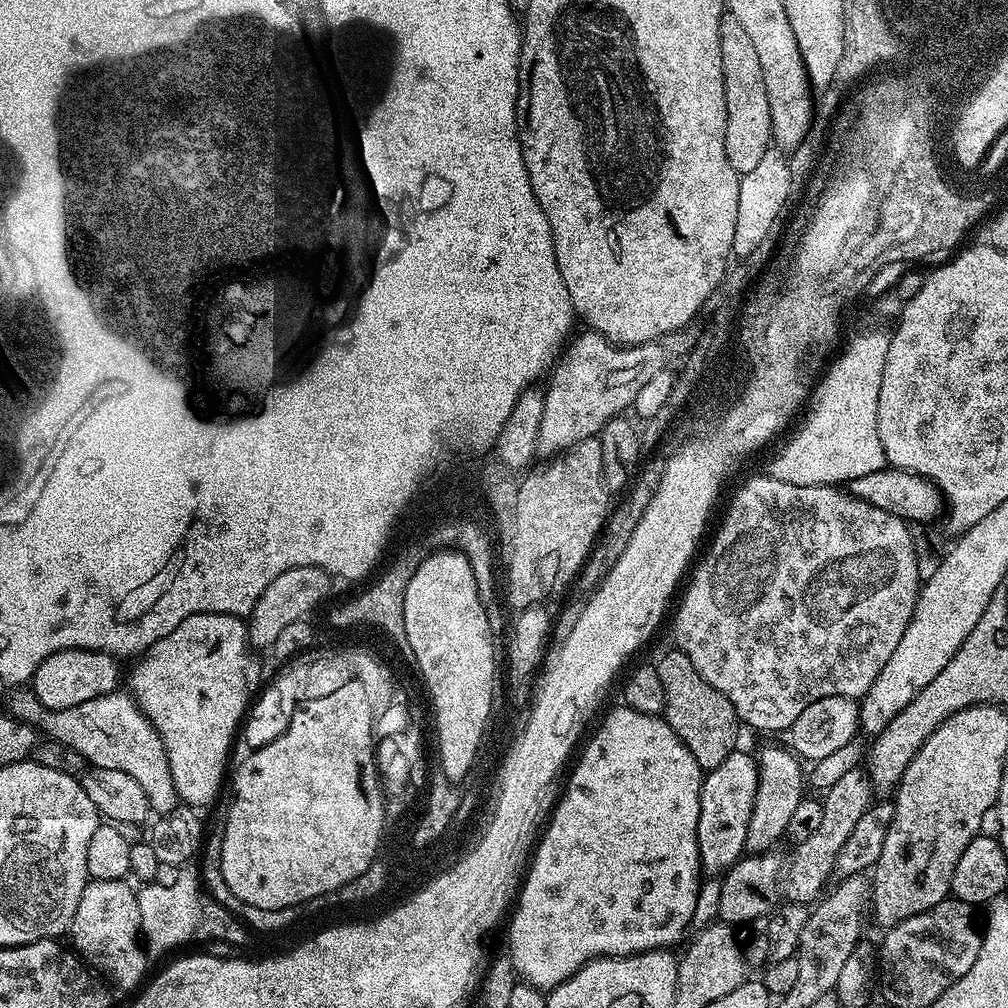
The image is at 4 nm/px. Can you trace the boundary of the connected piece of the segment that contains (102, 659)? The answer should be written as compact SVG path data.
M68 649L51 655L38 668L32 679L32 691L45 708L69 709L92 698L105 696L119 689L120 672L117 659L105 652Z

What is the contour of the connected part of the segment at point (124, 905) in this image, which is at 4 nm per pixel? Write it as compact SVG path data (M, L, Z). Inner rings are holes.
M89 879L86 890L82 890L82 902L78 902L78 910L74 910L67 935L72 936L71 947L76 955L101 977L109 976L120 988L139 989L140 979L144 976L146 949L140 931L138 898L128 883L127 879Z

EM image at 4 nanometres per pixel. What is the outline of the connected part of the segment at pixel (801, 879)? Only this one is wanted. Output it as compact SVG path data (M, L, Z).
M863 767L842 773L829 786L828 793L822 796L821 824L811 838L806 838L806 842L791 849L792 857L786 860L786 867L782 872L782 892L791 903L808 906L821 899L822 893L829 887L828 879L833 879L836 859L842 846L846 846L846 838L850 838L858 818L862 818L862 814L866 814L866 810L874 803L872 795L872 781L868 779L867 771Z

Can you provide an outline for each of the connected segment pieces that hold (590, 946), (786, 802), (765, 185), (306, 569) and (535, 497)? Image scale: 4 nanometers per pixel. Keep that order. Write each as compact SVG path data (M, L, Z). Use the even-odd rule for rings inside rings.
M619 706L600 724L600 729L593 734L583 745L582 751L579 753L580 761L576 764L576 769L572 772L572 777L568 780L568 789L563 789L562 795L559 797L558 803L551 809L552 821L548 824L548 829L544 832L544 837L539 837L538 843L534 848L534 855L531 857L530 863L526 868L526 875L522 880L522 887L518 892L518 899L515 901L514 909L516 913L512 916L512 921L508 924L508 949L506 955L512 961L517 977L523 983L532 984L541 990L551 990L556 988L562 982L566 982L566 978L573 976L579 968L584 964L602 956L633 956L639 952L649 952L655 948L671 949L672 944L676 944L684 936L684 931L689 931L692 919L694 918L694 906L700 897L700 885L702 883L702 869L700 867L700 847L698 846L698 814L700 813L700 785L702 783L702 769L698 766L698 762L694 762L694 754L690 754L690 750L686 750L686 746L678 738L678 734L674 734L674 730L660 716L651 716L650 714L642 714L638 710L627 706Z
M768 744L758 752L758 794L754 798L754 810L750 814L750 822L746 826L746 842L744 852L759 854L771 852L776 843L785 839L790 817L800 800L805 799L804 772L801 761L787 747L779 748L776 744Z
M771 148L758 165L743 173L739 182L737 225L732 243L733 255L743 260L772 232L789 196L792 196L791 165L779 149Z
M298 566L294 570L286 570L278 574L278 578L274 578L274 582L270 582L266 590L262 590L258 602L247 617L249 644L256 650L271 649L278 634L286 626L312 616L311 612L327 598L332 584L334 584L333 577L314 566Z
M599 439L578 442L573 448L551 457L550 462L544 462L537 472L531 472L519 481L514 521L516 533L512 536L512 553L508 556L508 600L516 610L523 610L531 604L543 605L548 602L544 600L558 595L571 580L575 581L610 516L610 493L604 487Z

